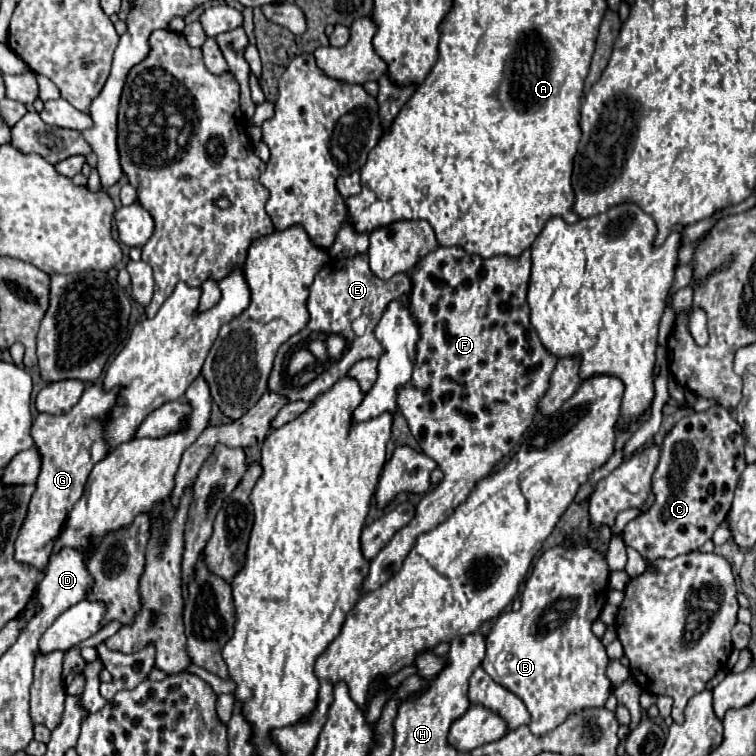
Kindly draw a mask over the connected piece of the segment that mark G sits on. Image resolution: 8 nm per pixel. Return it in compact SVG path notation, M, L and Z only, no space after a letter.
M97 382L85 388L81 400L69 412L59 416L39 414L35 418L31 436L35 440L35 446L39 446L39 452L43 454L43 470L37 478L37 490L31 498L25 524L15 542L15 560L45 570L55 546L55 538L59 538L61 528L67 520L69 506L73 506L81 498L91 466L103 460L109 452L109 444L105 442L103 420L113 410L119 392L121 388L105 392L103 386Z

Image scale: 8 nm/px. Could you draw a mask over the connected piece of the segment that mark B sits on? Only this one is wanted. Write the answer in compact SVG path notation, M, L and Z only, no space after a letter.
M559 544L543 552L543 556L537 560L521 594L519 612L503 612L487 634L487 652L481 666L497 684L523 700L531 712L529 730L535 736L555 730L571 714L579 714L587 708L601 708L611 694L611 682L605 676L609 656L601 640L591 632L591 624L599 618L601 608L607 602L607 584L609 566L603 554L589 546L565 548Z

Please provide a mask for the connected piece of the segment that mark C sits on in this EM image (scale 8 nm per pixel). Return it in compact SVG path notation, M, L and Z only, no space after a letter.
M711 406L705 412L691 412L683 416L661 444L661 460L653 474L653 492L657 496L655 504L649 508L649 512L641 514L639 518L631 520L625 526L623 530L625 544L635 548L647 560L675 558L679 554L699 550L713 536L713 532L725 520L731 508L737 480L747 466L743 462L743 446L745 446L743 430L727 408Z

